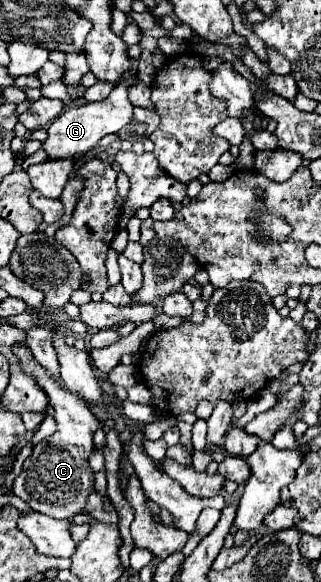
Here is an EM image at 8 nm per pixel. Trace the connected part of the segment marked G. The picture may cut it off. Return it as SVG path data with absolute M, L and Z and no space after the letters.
M135 76L119 82L113 92L101 102L87 102L79 108L69 108L61 116L57 116L47 128L47 140L43 140L43 150L49 154L49 158L73 158L75 154L85 154L95 148L103 136L119 132L133 118L133 104L127 98L127 86L131 86L133 80Z

